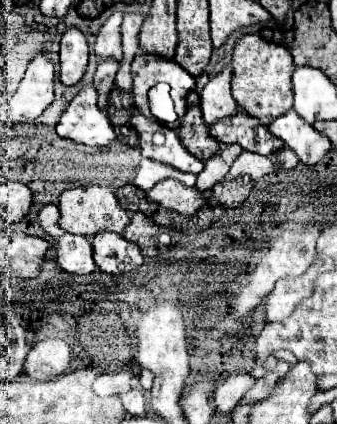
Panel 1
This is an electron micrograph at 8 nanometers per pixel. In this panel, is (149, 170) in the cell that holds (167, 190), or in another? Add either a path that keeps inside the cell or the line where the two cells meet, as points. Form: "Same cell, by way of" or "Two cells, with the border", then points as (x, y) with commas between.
Two cells, with the border (146, 191), (151, 190), (159, 182), (166, 179), (178, 180), (189, 188), (195, 187)

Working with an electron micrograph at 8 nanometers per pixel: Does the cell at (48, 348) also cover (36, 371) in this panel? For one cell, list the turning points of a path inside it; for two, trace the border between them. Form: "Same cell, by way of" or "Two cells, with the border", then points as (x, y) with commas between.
Same cell, by way of (39, 360)

